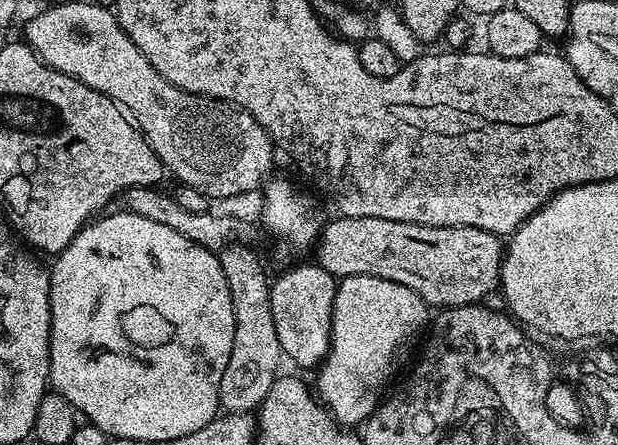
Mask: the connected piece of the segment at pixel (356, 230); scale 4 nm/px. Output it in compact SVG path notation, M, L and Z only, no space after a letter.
M347 216L335 217L335 220L328 220L319 234L315 243L316 263L323 267L330 275L334 275L337 279L345 276L375 276L381 277L383 280L393 281L395 284L404 285L407 289L413 289L422 300L424 300L428 308L431 309L446 309L449 307L470 307L479 305L484 302L483 299L491 290L496 290L499 287L499 270L503 264L503 253L505 243L502 238L493 233L489 233L485 229L477 229L476 227L433 227L421 226L416 223L387 221L384 218L349 218Z

